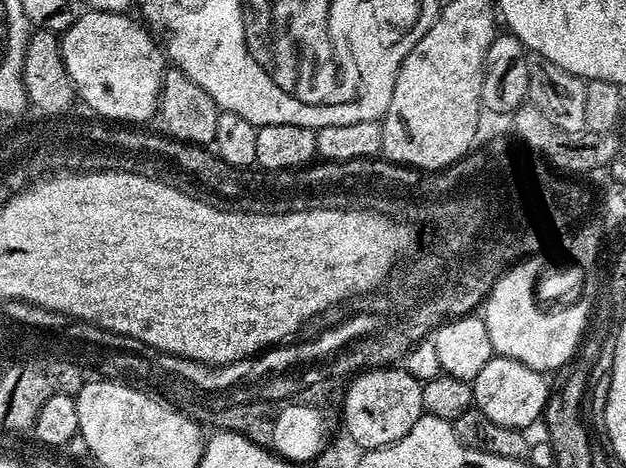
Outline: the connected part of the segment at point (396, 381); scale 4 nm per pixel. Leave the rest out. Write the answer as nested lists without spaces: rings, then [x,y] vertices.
[[[402,368],[366,369],[356,373],[343,397],[342,429],[364,451],[393,444],[423,417],[422,391],[423,383],[409,376],[409,372]]]

